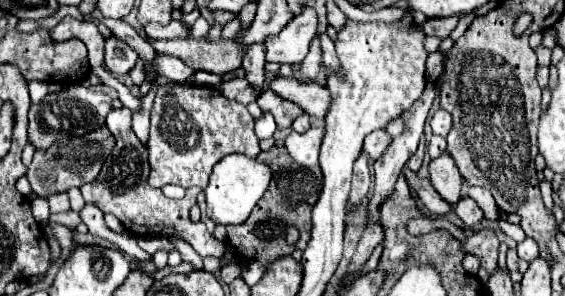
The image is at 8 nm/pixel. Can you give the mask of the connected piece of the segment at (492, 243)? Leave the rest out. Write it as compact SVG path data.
M479 230L477 234L469 236L469 240L463 244L467 254L477 254L481 258L481 266L493 274L497 270L497 250L499 240L495 238L493 230Z

